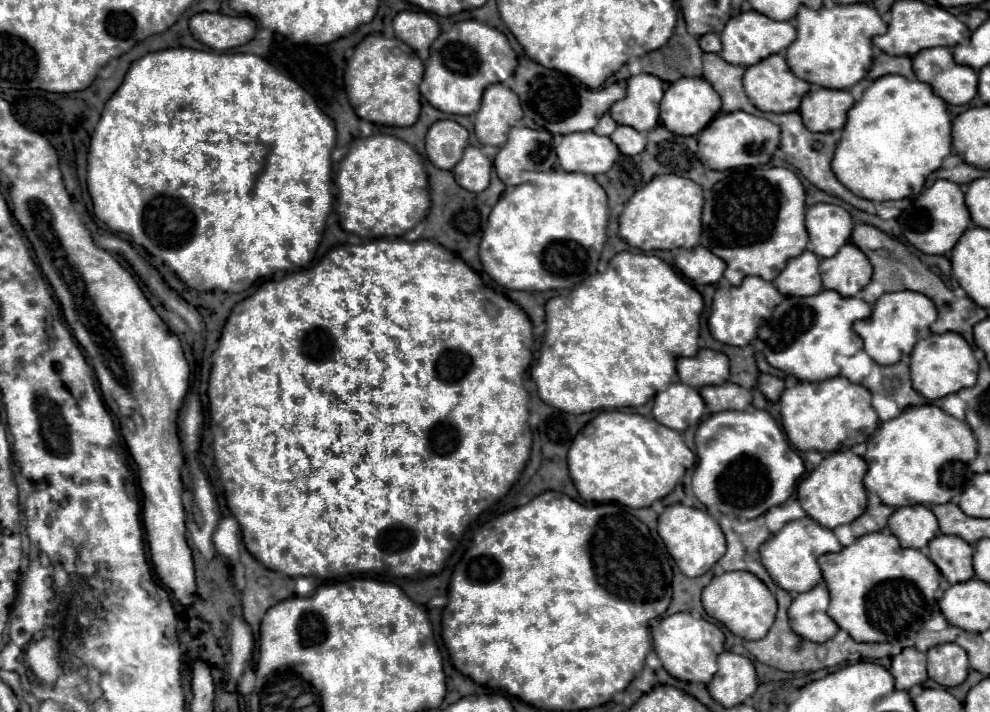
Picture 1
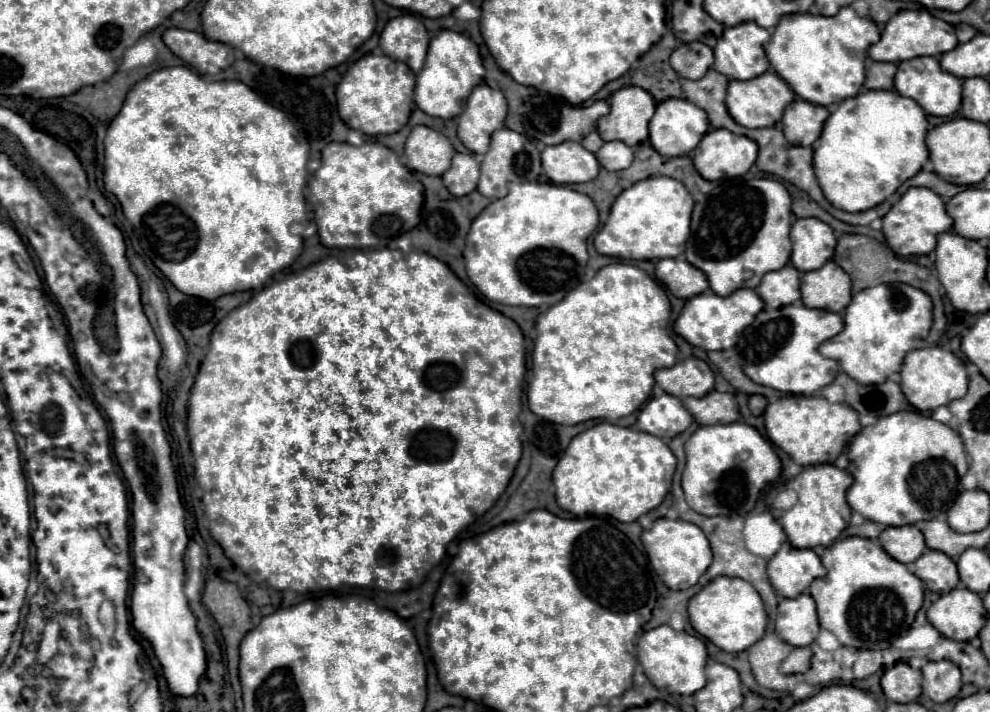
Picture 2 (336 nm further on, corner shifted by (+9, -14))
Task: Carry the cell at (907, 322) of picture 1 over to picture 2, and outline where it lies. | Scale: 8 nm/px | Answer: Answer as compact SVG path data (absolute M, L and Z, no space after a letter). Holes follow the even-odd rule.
M900 282L878 284L878 286L864 288L852 296L850 304L844 310L844 330L834 338L822 342L818 346L818 352L826 358L836 360L842 370L858 384L874 386L874 384L882 384L888 378L888 374L900 372L902 358L906 356L906 352L928 346L926 336L930 332L930 326L932 326L932 300L924 290L918 290L910 284L900 284Z

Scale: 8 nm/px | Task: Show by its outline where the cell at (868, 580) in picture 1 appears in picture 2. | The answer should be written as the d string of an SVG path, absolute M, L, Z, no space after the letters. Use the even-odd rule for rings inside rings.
M850 536L838 540L824 550L822 564L828 574L816 578L808 592L816 600L820 626L836 634L844 646L880 650L908 632L922 606L924 586L902 562L894 562L882 550L878 539Z

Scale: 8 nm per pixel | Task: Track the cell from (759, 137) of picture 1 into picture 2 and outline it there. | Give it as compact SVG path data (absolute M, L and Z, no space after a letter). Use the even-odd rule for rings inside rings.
M710 130L694 148L692 160L696 170L706 180L744 176L754 164L758 146L746 136L730 130Z

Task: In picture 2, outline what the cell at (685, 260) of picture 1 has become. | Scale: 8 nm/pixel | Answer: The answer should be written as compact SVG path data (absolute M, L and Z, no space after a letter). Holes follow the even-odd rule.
M664 258L656 262L656 278L678 298L692 298L694 294L706 292L710 286L706 276L690 266L684 258Z

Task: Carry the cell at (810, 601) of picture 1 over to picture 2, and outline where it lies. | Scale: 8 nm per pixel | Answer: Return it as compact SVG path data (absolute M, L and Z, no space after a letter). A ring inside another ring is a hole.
M810 594L784 598L778 604L776 634L792 646L810 646L820 632L816 604Z

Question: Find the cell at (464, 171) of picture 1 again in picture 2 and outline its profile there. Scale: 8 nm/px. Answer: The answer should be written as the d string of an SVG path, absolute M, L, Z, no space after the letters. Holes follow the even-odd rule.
M456 152L452 158L450 170L442 174L444 186L450 190L454 196L466 196L472 190L476 190L478 184L478 162L470 154L460 154Z

